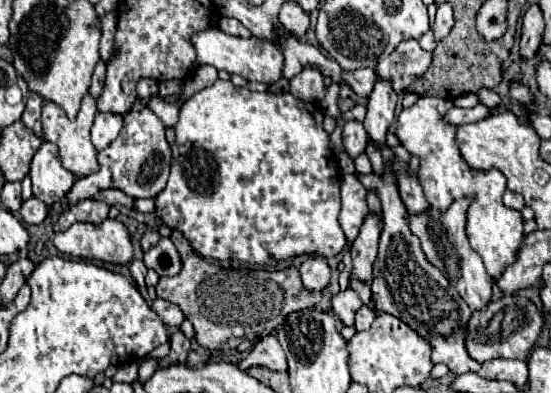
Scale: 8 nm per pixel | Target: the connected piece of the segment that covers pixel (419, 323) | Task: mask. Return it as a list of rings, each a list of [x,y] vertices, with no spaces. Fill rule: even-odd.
[[[386,167],[384,177],[378,177],[374,172],[356,176],[366,189],[376,189],[382,201],[384,227],[380,235],[380,251],[374,263],[372,281],[372,299],[376,311],[390,313],[408,323],[416,333],[420,333],[420,337],[424,337],[432,345],[432,361],[446,363],[454,375],[478,371],[480,365],[468,357],[464,347],[464,331],[472,311],[458,295],[458,291],[448,283],[448,279],[426,261],[418,237],[410,233],[406,225],[406,207],[400,201],[392,169]]]

